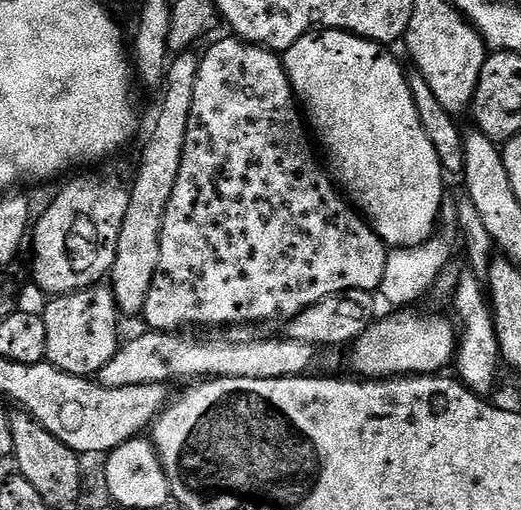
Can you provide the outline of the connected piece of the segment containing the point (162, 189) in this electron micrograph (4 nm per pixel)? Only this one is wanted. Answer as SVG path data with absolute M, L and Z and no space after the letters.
M190 50L179 52L169 61L164 85L166 97L154 120L154 129L142 148L142 161L138 164L134 184L132 180L129 185L128 214L124 214L124 226L120 226L116 262L108 277L108 286L114 292L116 306L123 317L141 317L156 265L160 262L160 230L164 226L164 210L168 210L168 198L172 198L176 177L180 174L180 158L184 158L184 138L188 134L188 114L192 114L192 94L196 90L199 57L192 53Z

